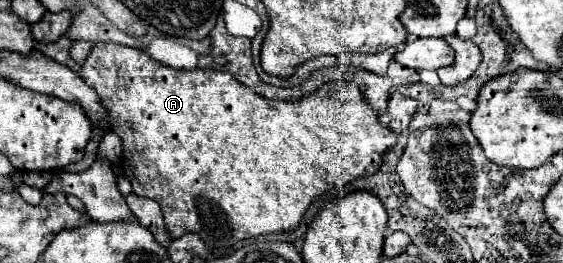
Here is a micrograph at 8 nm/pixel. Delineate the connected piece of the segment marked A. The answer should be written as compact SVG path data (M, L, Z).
M102 41L94 43L86 63L82 65L80 77L90 87L96 89L104 107L110 111L112 131L122 139L122 145L124 145L122 165L124 165L126 177L132 183L132 191L140 197L148 197L148 199L154 199L160 203L162 213L164 213L164 223L166 223L166 229L172 239L176 239L184 233L198 233L202 237L202 241L212 247L232 247L246 237L258 237L258 235L266 235L266 233L296 229L304 211L308 209L308 205L312 203L312 199L316 195L322 195L332 187L342 187L356 177L374 173L380 165L382 153L386 153L396 143L396 135L392 133L392 129L384 127L378 121L378 113L364 101L358 85L352 81L338 81L338 89L334 89L330 85L322 85L298 101L264 99L264 97L256 95L250 87L242 85L238 79L234 79L226 71L198 69L198 67L196 69L172 69L172 67L158 63L142 49L134 49L134 47L126 47L126 45L118 45L118 43L102 43Z

